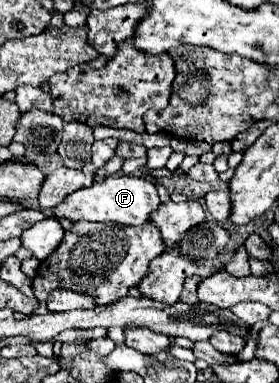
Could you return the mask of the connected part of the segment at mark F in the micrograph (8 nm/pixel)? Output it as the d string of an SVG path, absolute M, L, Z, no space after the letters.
M112 175L96 179L90 187L78 189L68 195L56 209L54 217L66 217L70 221L112 221L120 225L142 225L148 221L150 213L160 205L154 183L136 175Z

